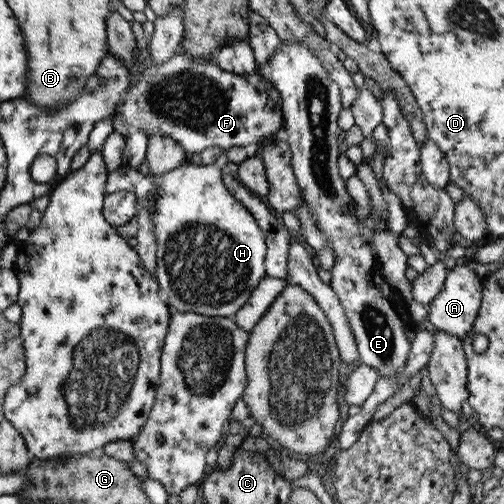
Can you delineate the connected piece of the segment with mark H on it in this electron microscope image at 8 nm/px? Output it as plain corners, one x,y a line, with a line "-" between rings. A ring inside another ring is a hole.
223,151
213,164
192,165
187,162
159,176
149,176
143,170
135,174
131,192
135,195
138,209
152,214
155,251
155,278
161,292
167,296
168,306
179,312
191,312
208,317
232,317
249,298
257,282
265,277
263,256
265,241
263,231
256,226
255,218
227,190
222,182
221,171
227,164

